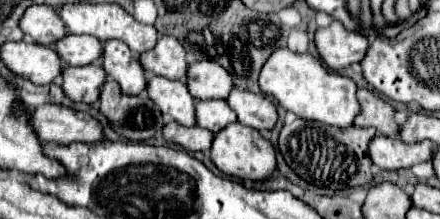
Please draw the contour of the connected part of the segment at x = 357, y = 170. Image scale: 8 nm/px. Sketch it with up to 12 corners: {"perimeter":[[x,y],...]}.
{"perimeter":[[296,118],[278,148],[308,184],[372,182],[378,132]]}

